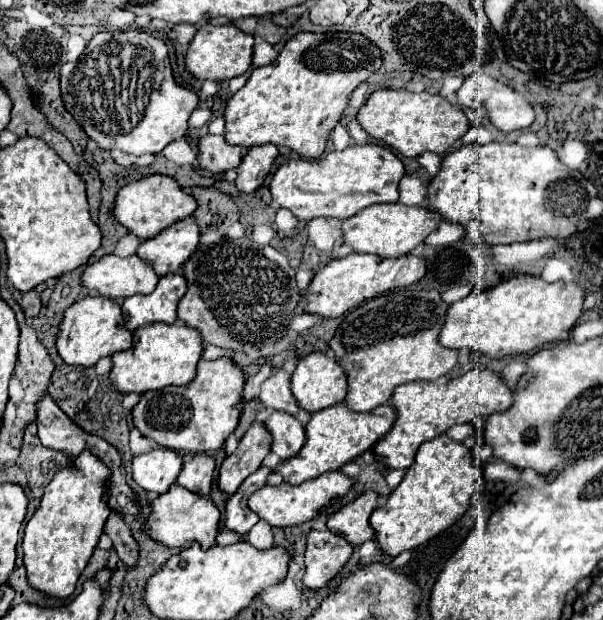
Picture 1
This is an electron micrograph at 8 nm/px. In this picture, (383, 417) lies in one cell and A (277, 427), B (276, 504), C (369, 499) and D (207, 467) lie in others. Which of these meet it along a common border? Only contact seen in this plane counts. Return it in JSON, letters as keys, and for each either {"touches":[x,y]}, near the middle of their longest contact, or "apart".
{"A":{"touches":[301,448]},"B":{"touches":[310,479]},"C":"apart","D":"apart"}

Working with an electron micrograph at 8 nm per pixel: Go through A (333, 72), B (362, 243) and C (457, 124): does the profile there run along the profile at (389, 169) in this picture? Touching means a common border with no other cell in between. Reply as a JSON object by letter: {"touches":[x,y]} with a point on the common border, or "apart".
{"A":{"touches":[308,157]},"B":{"touches":[370,205]},"C":{"touches":[388,146]}}

